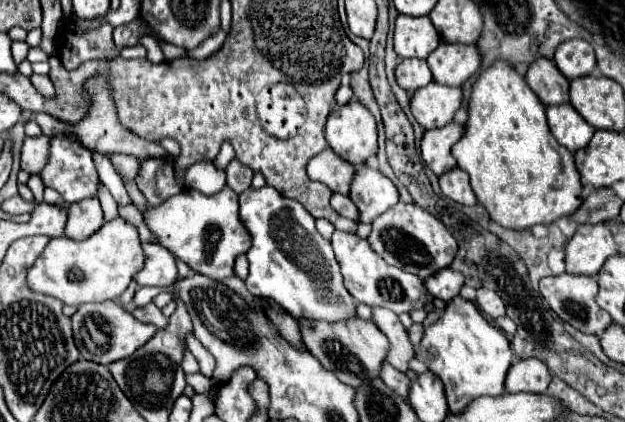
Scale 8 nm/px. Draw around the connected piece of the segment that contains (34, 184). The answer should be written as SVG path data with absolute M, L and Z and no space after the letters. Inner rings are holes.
M30 175L27 186L31 190L34 199L41 203L43 202L45 186L38 175Z

